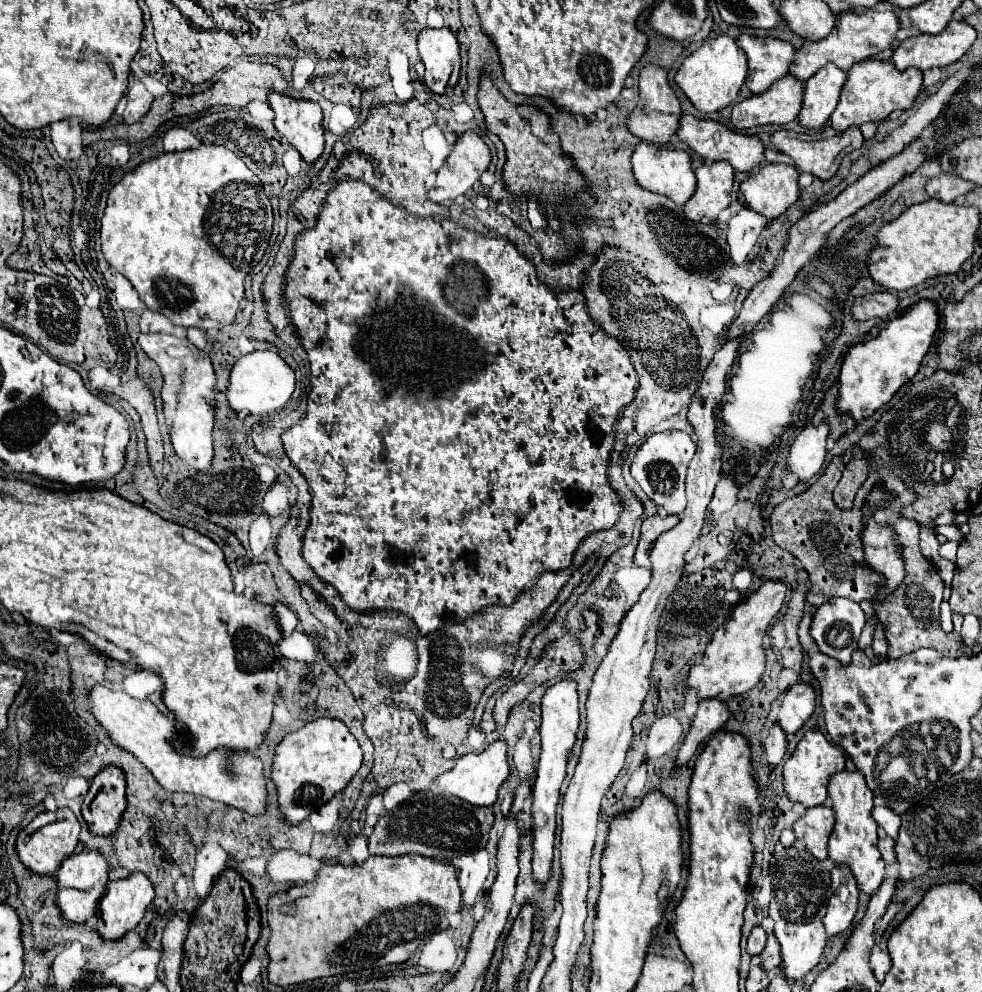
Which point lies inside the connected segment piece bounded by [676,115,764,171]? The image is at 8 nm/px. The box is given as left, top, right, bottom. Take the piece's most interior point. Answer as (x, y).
(712, 141)

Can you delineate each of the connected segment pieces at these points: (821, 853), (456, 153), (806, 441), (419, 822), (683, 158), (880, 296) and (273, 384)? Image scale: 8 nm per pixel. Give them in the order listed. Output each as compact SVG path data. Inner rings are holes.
M810 807L804 817L800 817L794 823L796 839L806 843L808 853L812 853L816 859L824 861L828 859L828 835L834 825L834 811L830 807Z
M466 131L452 147L452 153L444 165L438 169L436 183L428 191L430 201L454 201L470 191L480 181L480 175L488 169L490 159L488 145L476 133Z
M810 423L802 429L790 447L788 471L798 475L798 481L808 481L814 477L826 459L826 437L830 433L828 423Z
M420 791L412 799L398 805L394 811L390 811L378 819L372 835L368 837L368 849L370 849L370 855L386 855L386 857L390 855L392 857L392 855L418 853L424 857L448 861L448 859L454 859L456 849L458 849L458 855L464 855L472 849L476 849L476 851L484 849L492 823L494 823L494 815L488 807L472 807L456 797L444 797L442 793L436 793L436 791Z
M640 141L630 157L632 161L632 173L636 183L656 195L664 195L668 199L672 199L676 205L684 205L690 195L696 189L696 177L694 171L690 167L690 155L686 151L678 151L678 149L668 149L668 147L658 147L646 141Z
M884 291L884 293L872 293L864 297L856 297L852 305L852 317L854 321L868 321L874 317L886 319L894 309L898 307L896 295Z
M252 351L236 361L230 373L226 399L234 413L262 415L282 409L294 391L294 371L278 357L276 351Z

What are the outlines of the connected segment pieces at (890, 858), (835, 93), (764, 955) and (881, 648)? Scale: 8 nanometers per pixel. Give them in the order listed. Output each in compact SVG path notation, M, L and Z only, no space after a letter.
M878 829L878 851L882 853L882 859L886 865L892 865L896 861L896 855L894 855L894 841L882 831Z
M832 63L814 73L804 83L804 101L802 101L802 111L798 115L798 123L806 129L822 127L838 105L844 81L846 73Z
M770 933L768 935L768 943L764 947L764 951L760 953L760 967L764 971L772 971L780 965L780 949L778 949L778 941L776 937Z
M876 623L876 629L874 629L874 643L872 643L872 649L874 649L874 653L876 653L880 659L886 659L888 643L886 643L886 635L884 635L884 629L882 629L880 623Z

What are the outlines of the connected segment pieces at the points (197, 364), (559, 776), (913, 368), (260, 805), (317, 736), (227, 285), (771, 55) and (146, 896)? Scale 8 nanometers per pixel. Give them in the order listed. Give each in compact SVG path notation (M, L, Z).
M140 335L138 345L146 351L148 357L158 359L158 365L162 369L164 375L162 401L174 453L198 471L208 469L212 461L212 427L214 427L212 403L216 383L210 357L204 351L190 345L186 339L180 339L176 335Z
M562 679L550 685L542 699L542 749L540 761L536 769L536 781L532 787L532 877L538 885L544 885L552 877L552 849L554 849L554 831L556 831L556 807L560 801L560 785L566 777L568 757L576 743L576 731L580 725L580 709L578 709L578 691L576 683L570 679Z
M920 299L916 305L902 309L896 319L888 321L874 339L854 345L846 353L840 369L838 411L850 413L858 421L870 417L878 407L888 403L892 395L918 373L918 367L938 331L938 321L938 303L932 299Z
M96 685L88 695L88 707L94 719L112 739L112 743L136 755L136 759L154 773L156 781L166 791L184 791L184 793L202 795L214 801L222 801L230 807L242 809L248 815L262 815L266 811L268 805L266 785L270 783L270 779L266 777L262 761L256 755L232 753L228 749L216 749L212 751L212 757L206 759L180 755L174 747L176 741L174 719L162 715L152 701L148 699L138 701L124 691L112 691L102 685Z
M316 719L306 723L302 729L286 735L276 747L274 769L270 775L278 789L278 803L282 815L290 823L304 821L314 809L318 809L338 791L342 791L356 775L360 765L362 749L342 721Z
M202 143L200 147L188 149L188 151L162 153L158 157L150 159L150 161L140 163L134 171L128 171L112 187L112 191L108 195L106 209L104 209L102 227L100 227L102 253L104 253L106 261L116 271L120 271L126 279L130 279L130 283L134 285L134 289L138 291L138 295L146 303L146 307L166 315L174 325L180 325L180 327L200 327L204 331L208 331L208 329L222 329L224 325L234 321L236 311L240 309L240 299L244 297L244 277L262 259L262 255L264 255L264 251L268 247L270 235L272 235L272 207L270 207L270 199L264 195L260 179L246 167L246 163L234 151L230 151L224 145L210 145L210 143Z
M740 35L738 47L748 57L748 77L744 85L752 93L764 93L776 79L788 73L794 57L794 47L776 37Z
M140 871L130 873L126 879L110 881L98 907L102 917L98 933L104 939L120 939L140 923L152 899L154 887Z

